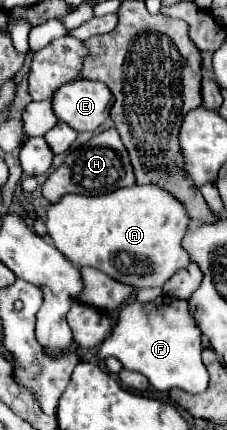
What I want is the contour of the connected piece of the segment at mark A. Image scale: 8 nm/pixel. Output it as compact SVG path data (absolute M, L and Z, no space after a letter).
M133 185L95 197L63 195L47 207L45 215L47 235L73 265L95 267L137 289L161 287L175 271L189 265L189 255L185 255L181 247L187 223L185 207L181 207L173 195L167 195L165 189L153 185Z

